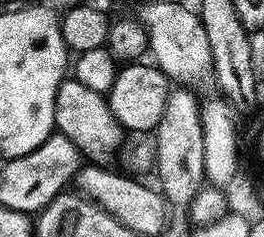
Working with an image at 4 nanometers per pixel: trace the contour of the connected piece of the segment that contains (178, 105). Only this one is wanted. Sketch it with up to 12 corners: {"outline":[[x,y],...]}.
{"outline":[[174,88],[155,130],[155,174],[174,210],[206,184],[201,101]]}

